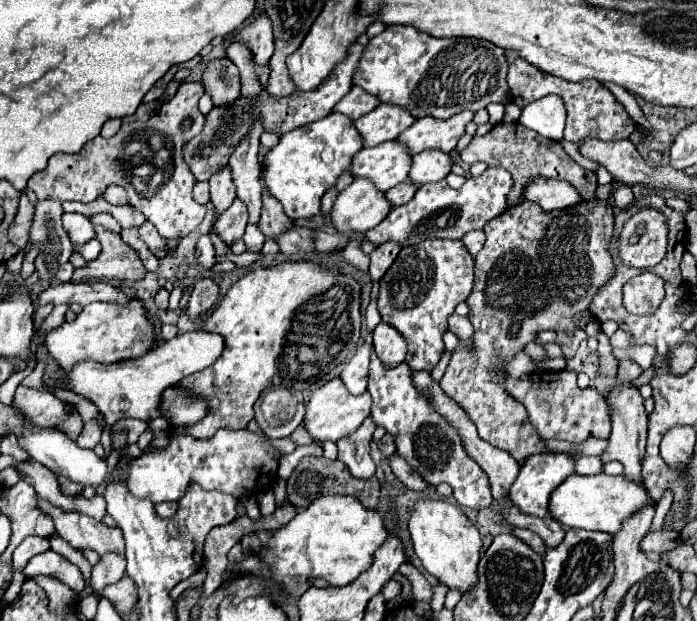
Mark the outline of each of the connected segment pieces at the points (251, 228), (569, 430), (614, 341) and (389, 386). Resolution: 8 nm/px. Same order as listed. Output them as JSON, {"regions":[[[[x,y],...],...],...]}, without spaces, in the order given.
{"regions":[[[[248,225],[246,227],[246,233],[244,233],[244,243],[248,247],[248,251],[254,251],[254,253],[260,253],[262,251],[262,245],[264,245],[264,235],[260,233],[260,229],[256,225]]],[[[542,371],[530,373],[520,379],[510,375],[504,377],[504,389],[516,401],[520,401],[530,417],[530,423],[542,439],[560,439],[568,443],[582,443],[588,437],[608,439],[610,435],[610,409],[596,389],[580,389],[576,385],[576,373],[564,371]]],[[[618,329],[612,337],[610,337],[610,345],[612,347],[620,347],[620,349],[626,349],[632,345],[632,339],[628,337],[628,333],[624,333],[622,329]]],[[[375,351],[370,357],[368,369],[368,393],[372,395],[372,419],[396,437],[398,455],[404,457],[412,469],[416,469],[430,485],[448,483],[454,489],[454,497],[460,505],[470,509],[484,509],[492,503],[488,476],[476,461],[468,459],[458,433],[432,409],[426,397],[416,393],[410,379],[410,367],[406,363],[396,369],[384,369]]]]}

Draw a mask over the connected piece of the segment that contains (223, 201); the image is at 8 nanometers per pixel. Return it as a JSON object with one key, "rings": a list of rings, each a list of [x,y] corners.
{"rings":[[[224,167],[218,173],[214,173],[210,181],[210,201],[216,211],[214,221],[232,205],[234,199],[236,199],[236,187],[230,175],[230,167]]]}

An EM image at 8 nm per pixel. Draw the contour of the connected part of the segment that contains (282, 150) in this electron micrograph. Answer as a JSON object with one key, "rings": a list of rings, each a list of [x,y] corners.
{"rings":[[[330,113],[314,123],[308,123],[292,133],[286,133],[280,143],[264,155],[264,185],[278,199],[284,213],[298,221],[320,213],[320,197],[330,189],[344,169],[350,169],[352,155],[362,147],[360,133],[352,129],[352,121],[340,113]]]}

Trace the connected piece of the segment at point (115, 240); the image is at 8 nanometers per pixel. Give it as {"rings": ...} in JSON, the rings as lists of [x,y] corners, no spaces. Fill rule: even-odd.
{"rings":[[[96,227],[96,239],[102,243],[102,253],[98,259],[86,263],[86,267],[76,269],[72,281],[82,281],[84,277],[94,277],[100,281],[140,281],[146,275],[146,269],[136,251],[132,251],[118,233],[108,231],[106,227]]]}

